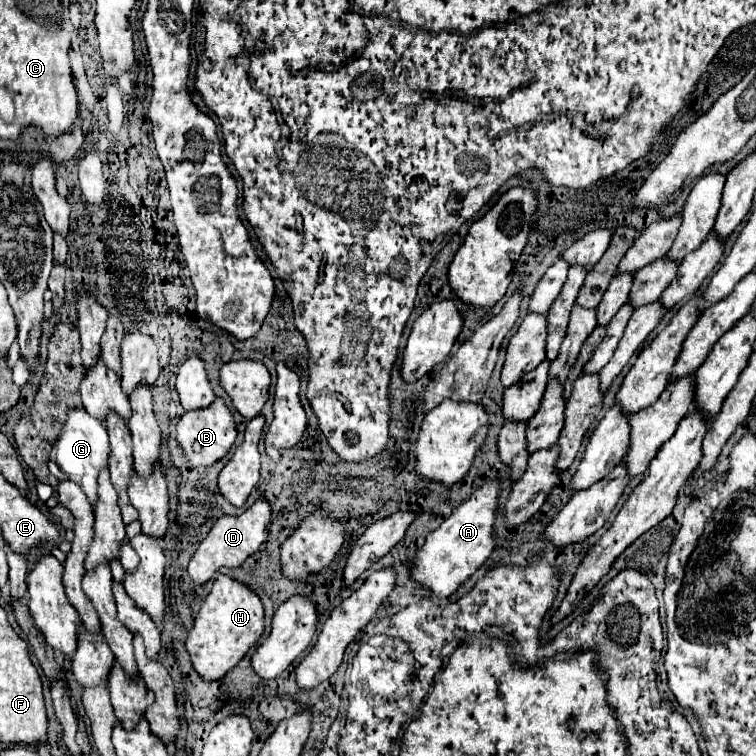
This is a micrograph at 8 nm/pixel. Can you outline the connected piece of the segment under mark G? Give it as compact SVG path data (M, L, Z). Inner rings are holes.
M76 409L70 411L68 421L64 425L62 435L58 437L50 459L54 463L60 465L60 469L82 487L82 491L86 493L86 497L90 499L90 505L94 507L94 499L96 499L96 489L98 489L98 471L108 469L106 467L106 459L110 459L110 443L106 439L106 427L90 417L84 409Z

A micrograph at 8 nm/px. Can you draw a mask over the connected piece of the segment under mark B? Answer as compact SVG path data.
M218 397L210 407L204 407L202 411L186 411L176 427L176 439L184 447L184 453L194 467L214 465L216 461L226 457L236 437L238 437L238 431L236 431L234 415L226 407L222 397Z

